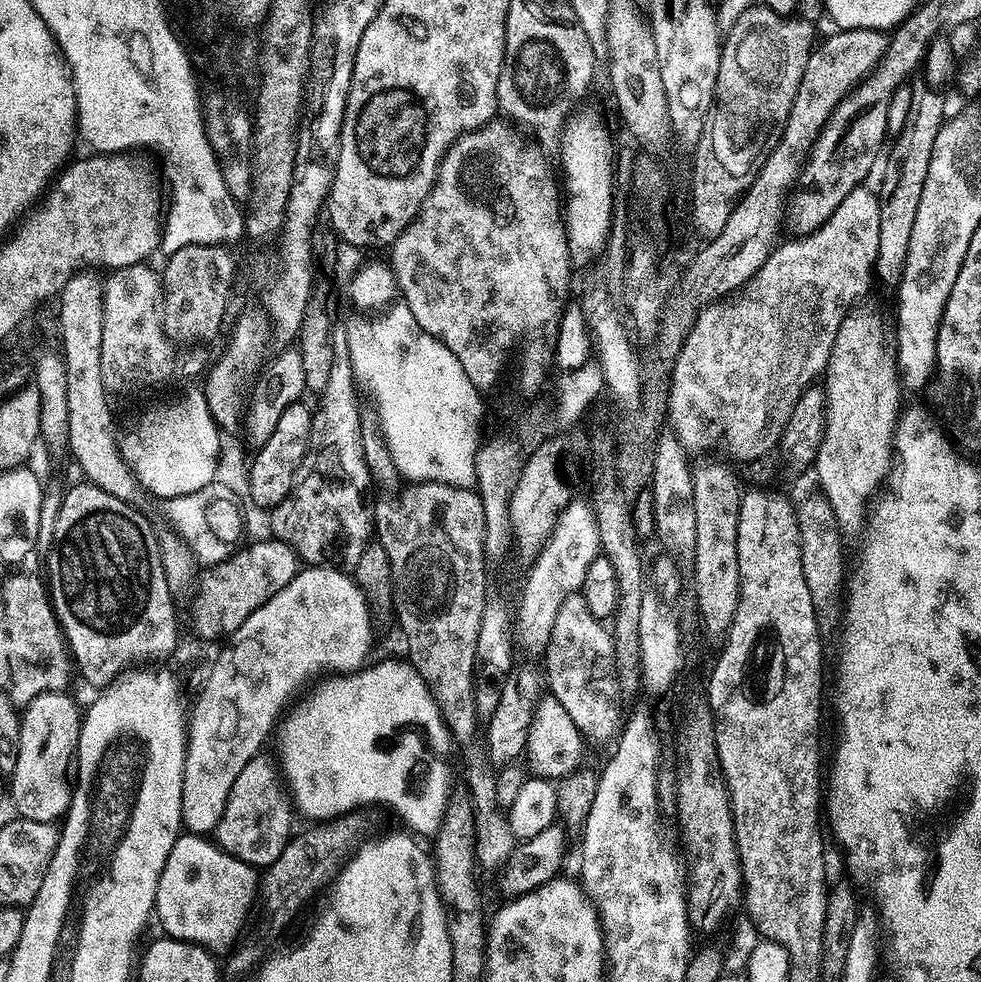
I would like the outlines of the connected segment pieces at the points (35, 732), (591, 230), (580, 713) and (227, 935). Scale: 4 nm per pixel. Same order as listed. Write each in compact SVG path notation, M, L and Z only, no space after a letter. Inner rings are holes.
M67 691L43 692L23 709L20 718L18 766L14 766L10 773L12 804L16 807L14 812L22 819L53 823L68 811L73 789L70 769L74 764L82 723L82 708L68 695Z
M584 108L579 112L579 110L573 111L571 115L564 121L562 125L562 131L564 133L560 136L560 164L564 167L564 176L562 172L562 188L566 193L566 199L562 204L562 215L564 217L564 229L568 235L568 253L572 259L573 265L577 269L584 270L589 267L600 256L601 252L607 246L608 236L611 234L612 228L612 215L614 209L614 199L612 200L612 195L616 192L616 156L612 153L612 136L608 133L608 128L604 125L604 120L596 112L591 112L590 109Z
M573 594L561 602L542 663L547 691L562 702L563 709L570 714L571 721L583 737L589 741L615 741L622 728L622 693L616 681L614 642L611 631L598 618L594 618L594 614L590 614L583 595Z
M181 834L158 878L154 916L171 939L189 940L221 954L241 939L244 923L251 912L253 915L257 900L258 872L249 861L234 858L203 835Z

